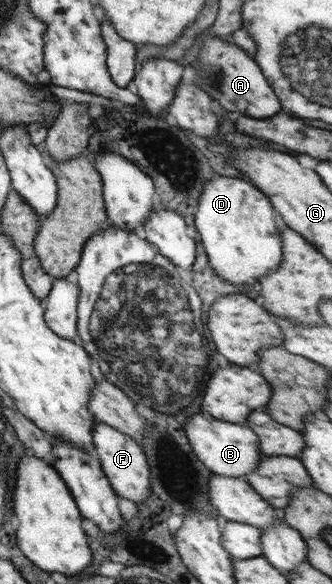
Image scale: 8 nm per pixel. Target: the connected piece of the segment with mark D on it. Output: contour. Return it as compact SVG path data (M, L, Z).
M217 175L207 181L200 191L194 222L216 275L232 285L253 286L279 267L282 231L273 220L273 211L270 199L247 179Z

